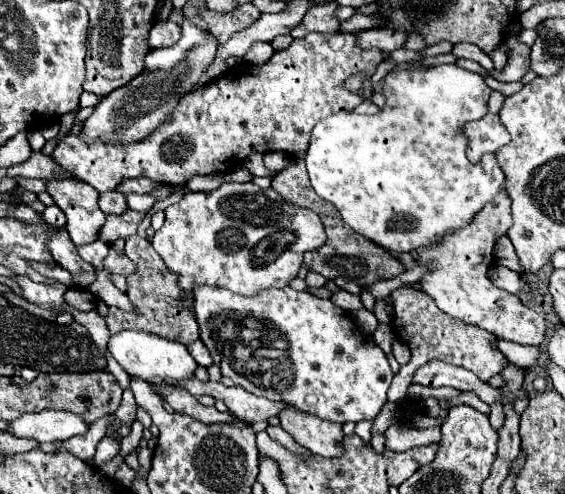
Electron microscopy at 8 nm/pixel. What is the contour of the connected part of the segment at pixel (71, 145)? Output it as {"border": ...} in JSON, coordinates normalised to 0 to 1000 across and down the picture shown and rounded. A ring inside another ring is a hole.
{"border":[[[554,65],[540,77],[522,77],[508,101],[487,105],[473,130],[448,134],[427,126],[416,138],[405,138],[388,162],[338,190],[327,190],[303,227],[303,235],[267,275],[260,275],[260,283],[246,283],[239,291],[182,291],[179,283],[168,283],[168,291],[154,291],[143,287],[143,275],[115,275],[90,312],[90,320],[119,348],[158,368],[172,389],[189,389],[204,385],[218,364],[250,356],[271,368],[324,377],[349,352],[359,356],[381,348],[405,348],[405,332],[434,324],[444,304],[504,308],[515,312],[515,320],[536,316],[547,291],[550,263],[568,239],[579,239],[596,227],[621,227],[642,206],[642,198],[657,198],[660,182],[653,158],[642,170],[642,194],[611,182],[607,162],[628,146],[646,146],[650,154],[660,150],[674,121],[678,109],[671,101],[635,101],[625,69]]]}

